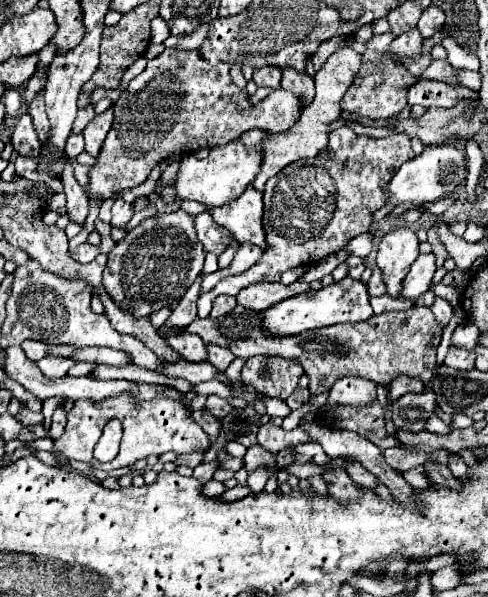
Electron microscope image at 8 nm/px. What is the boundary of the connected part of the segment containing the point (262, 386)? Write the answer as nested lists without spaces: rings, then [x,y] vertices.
[[[254,356],[248,358],[242,368],[244,384],[254,386],[256,392],[286,400],[298,386],[302,366],[296,360],[286,360],[278,356]]]

